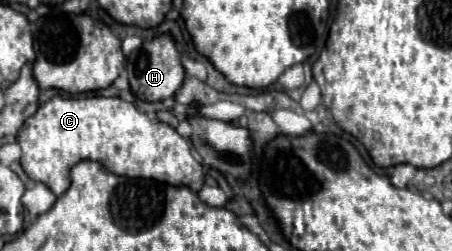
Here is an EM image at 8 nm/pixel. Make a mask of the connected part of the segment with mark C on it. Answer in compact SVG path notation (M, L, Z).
M60 95L50 98L42 104L36 114L32 114L22 130L18 132L18 144L22 148L22 168L24 172L36 180L46 184L56 196L64 194L70 186L70 170L74 164L82 160L96 160L106 170L118 176L128 178L150 178L158 182L168 182L172 186L188 186L198 192L204 186L204 168L198 160L194 160L190 144L170 126L158 120L150 120L146 114L138 112L138 108L120 97L81 96L62 98Z

